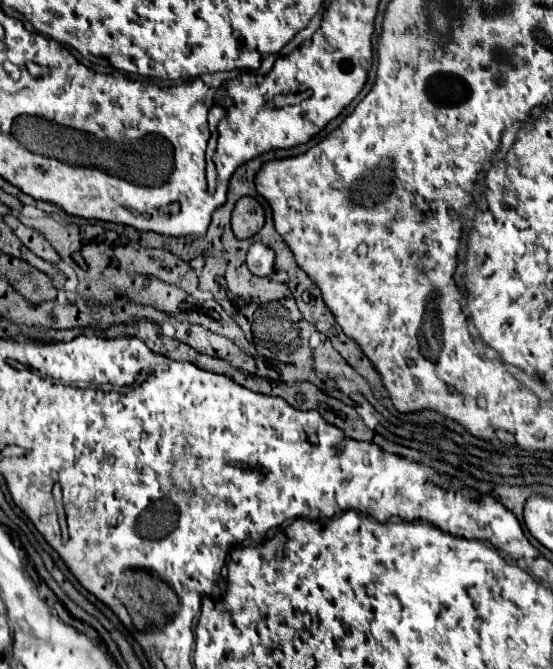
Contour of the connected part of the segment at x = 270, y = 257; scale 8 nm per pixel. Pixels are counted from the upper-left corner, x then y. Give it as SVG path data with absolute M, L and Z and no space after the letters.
M254 241L248 249L248 257L246 257L246 263L248 263L248 269L252 275L258 275L258 277L266 277L266 275L272 275L274 273L274 263L276 263L276 253L274 249L270 249L268 245L260 243L260 241Z

